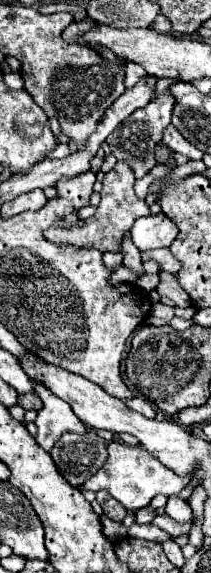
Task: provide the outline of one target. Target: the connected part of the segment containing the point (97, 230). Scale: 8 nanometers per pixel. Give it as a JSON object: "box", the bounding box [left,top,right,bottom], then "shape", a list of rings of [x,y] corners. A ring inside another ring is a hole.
{"box":[44,162,150,252],"shape":[[[116,162],[116,166],[104,176],[102,184],[102,200],[96,208],[96,212],[88,218],[82,220],[80,224],[72,226],[72,228],[60,228],[60,226],[52,226],[44,232],[44,238],[54,242],[54,244],[70,244],[76,248],[94,248],[100,252],[122,252],[122,240],[124,240],[124,232],[128,232],[134,220],[140,216],[148,216],[150,214],[150,206],[140,200],[134,192],[134,170],[132,166],[128,166],[126,162]]]}

